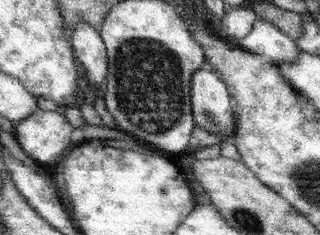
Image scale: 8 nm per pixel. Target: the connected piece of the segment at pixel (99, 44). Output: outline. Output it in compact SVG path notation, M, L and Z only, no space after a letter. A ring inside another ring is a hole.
M77 22L75 30L70 32L70 38L76 60L87 69L85 78L93 87L99 87L97 95L103 97L108 57L99 32L84 22Z

